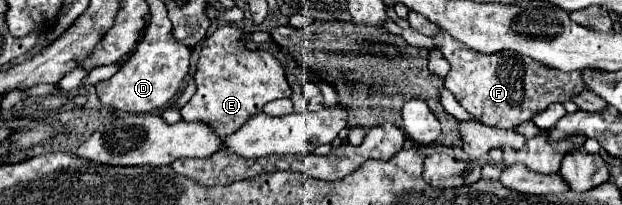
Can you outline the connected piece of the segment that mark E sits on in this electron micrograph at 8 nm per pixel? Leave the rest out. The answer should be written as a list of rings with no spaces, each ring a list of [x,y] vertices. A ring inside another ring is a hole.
[[[222,25],[204,41],[194,73],[198,89],[180,109],[184,121],[208,121],[220,137],[238,131],[250,117],[262,113],[266,103],[290,97],[292,93],[280,61],[268,51],[246,49],[240,41],[240,33],[236,25]]]

